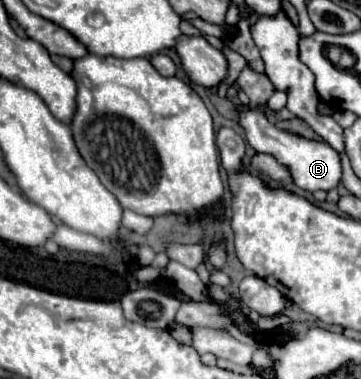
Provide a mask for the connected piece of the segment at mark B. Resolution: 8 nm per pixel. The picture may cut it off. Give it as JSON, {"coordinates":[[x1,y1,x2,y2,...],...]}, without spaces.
{"coordinates":[[239,104,237,112,239,112,239,126,245,130,245,138,247,138,249,146,257,154,269,154,281,166,287,166,295,186,309,190,309,192,313,192,313,190,327,192,339,184,339,178,341,178,339,154,327,142,315,142,315,140,307,140,303,136,297,136,293,132,285,132,285,130,277,128,275,124,271,124,263,112,253,110,245,104]]}

